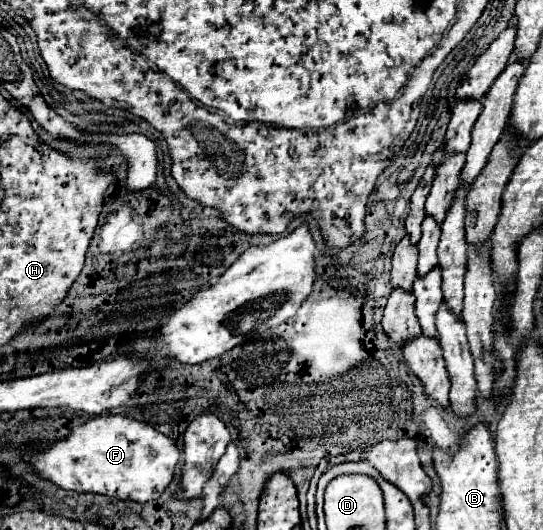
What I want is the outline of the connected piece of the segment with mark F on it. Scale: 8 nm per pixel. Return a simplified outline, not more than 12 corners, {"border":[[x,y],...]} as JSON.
{"border":[[99,415],[33,455],[63,489],[147,503],[179,447],[123,415]]}

